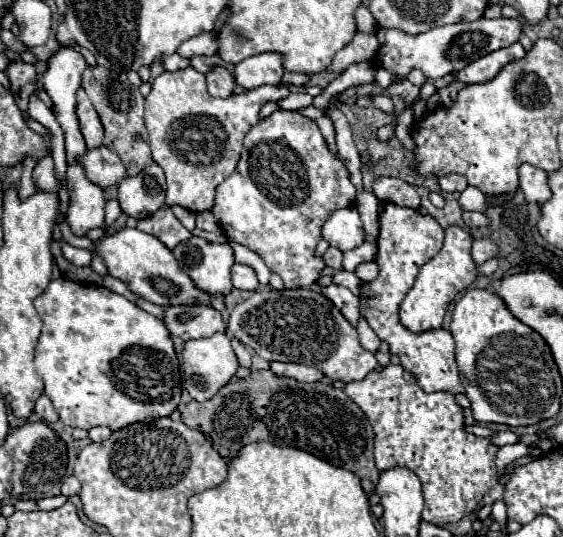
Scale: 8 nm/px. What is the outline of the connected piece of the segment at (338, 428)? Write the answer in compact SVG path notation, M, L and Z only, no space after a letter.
M258 370L258 372L252 372L244 380L238 380L234 390L220 390L212 400L206 400L206 402L192 400L182 410L182 420L190 428L196 428L196 430L204 432L206 436L210 436L212 446L216 448L216 452L222 458L234 456L240 446L246 446L250 442L268 440L278 446L294 446L294 448L306 450L334 466L354 472L362 480L362 488L366 494L374 492L374 486L378 484L378 468L376 468L374 456L372 456L372 452L374 452L372 424L364 416L360 406L344 390L338 390L332 384L322 384L322 382L304 384L304 382L298 382L292 378L276 376L270 370Z

